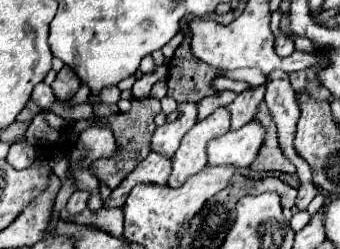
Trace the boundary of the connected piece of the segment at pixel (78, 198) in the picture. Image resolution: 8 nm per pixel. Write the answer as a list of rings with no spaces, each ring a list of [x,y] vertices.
[[[76,189],[76,191],[72,193],[72,197],[68,199],[68,203],[66,203],[68,215],[78,215],[82,209],[86,209],[86,203],[88,203],[88,193]]]

